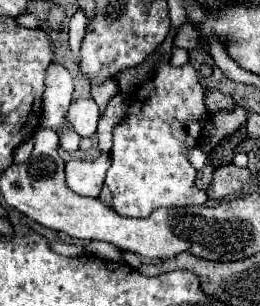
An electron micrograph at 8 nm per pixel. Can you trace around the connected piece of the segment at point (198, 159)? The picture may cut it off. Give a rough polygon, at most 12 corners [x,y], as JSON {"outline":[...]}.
{"outline":[[201,148],[189,152],[189,160],[197,170],[209,164],[207,156]]}

